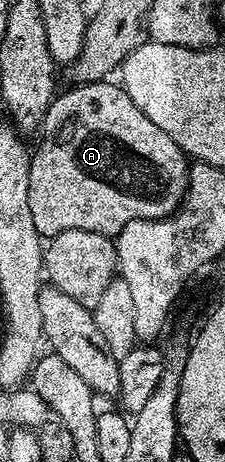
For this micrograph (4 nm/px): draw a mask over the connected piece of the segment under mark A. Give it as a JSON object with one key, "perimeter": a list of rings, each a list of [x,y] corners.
{"perimeter":[[[105,79],[73,84],[71,86],[73,89],[68,89],[65,93],[63,90],[53,97],[52,106],[48,108],[48,114],[44,116],[42,122],[44,138],[41,139],[40,146],[34,149],[30,163],[30,215],[34,215],[34,227],[40,232],[41,238],[51,239],[62,231],[74,231],[75,229],[94,231],[115,238],[116,234],[122,231],[122,227],[126,227],[126,223],[134,223],[134,219],[157,221],[163,217],[171,217],[180,208],[184,194],[188,192],[189,158],[178,147],[178,143],[174,143],[174,139],[170,139],[170,135],[166,135],[166,131],[162,131],[158,123],[151,121],[142,111],[142,107],[134,103],[134,99],[130,99],[125,89],[119,84],[111,85],[110,82],[111,80]]]}

